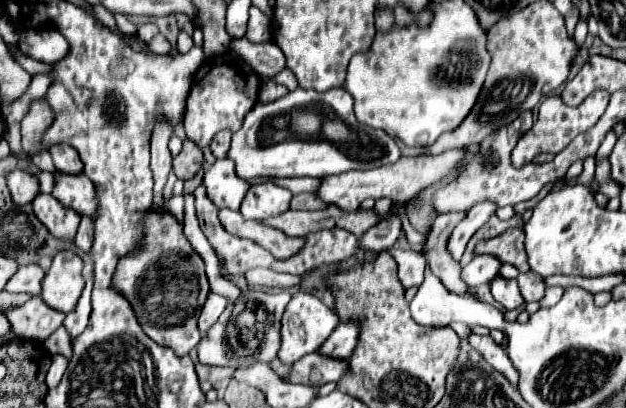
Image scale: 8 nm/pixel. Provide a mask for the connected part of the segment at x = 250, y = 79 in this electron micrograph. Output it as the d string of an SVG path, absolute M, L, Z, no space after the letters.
M225 52L221 56L203 62L203 66L197 70L193 78L193 86L187 96L187 108L185 108L187 138L195 142L199 148L205 148L219 130L237 132L243 124L245 114L255 106L259 88L261 88L261 78L257 76L257 72L253 72L251 66L233 52Z

